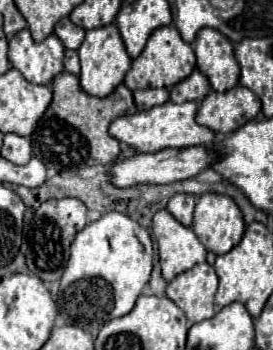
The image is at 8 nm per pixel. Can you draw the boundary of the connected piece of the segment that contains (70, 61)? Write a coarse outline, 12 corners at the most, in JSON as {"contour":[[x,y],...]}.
{"contour":[[66,50],[64,68],[70,74],[80,74],[76,50]]}

